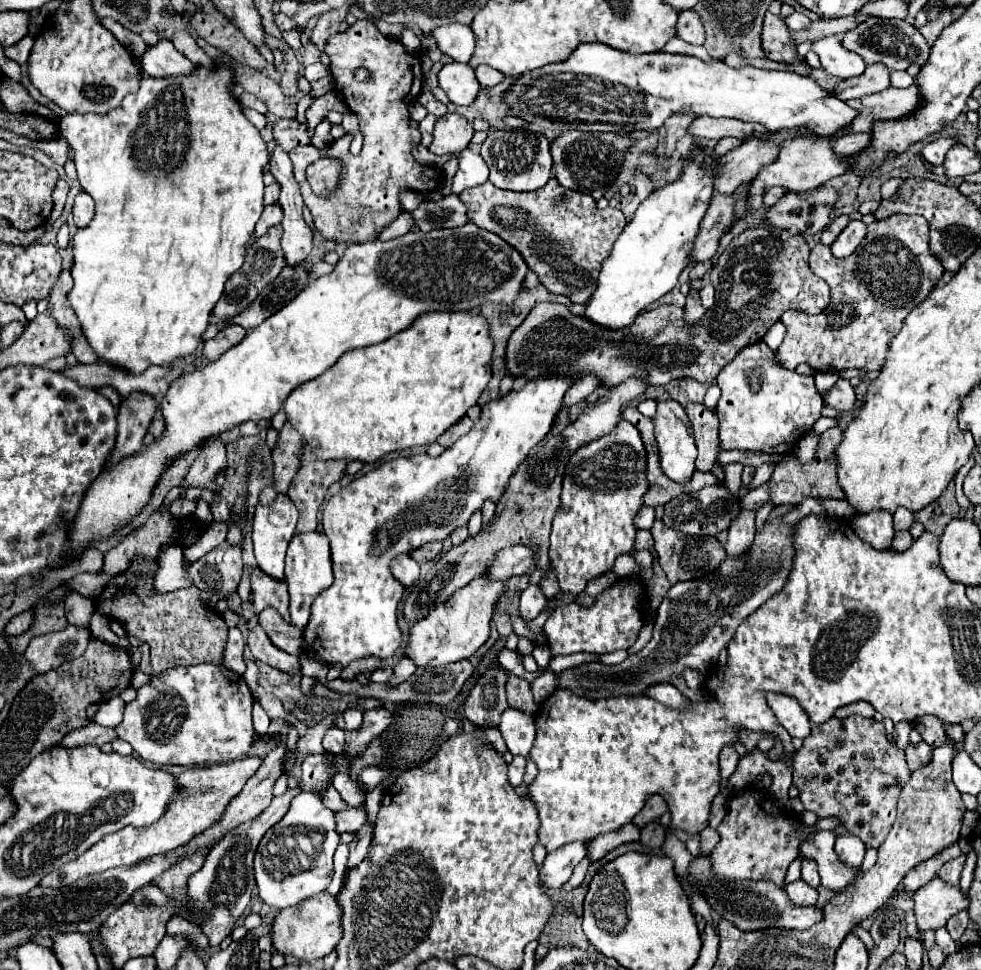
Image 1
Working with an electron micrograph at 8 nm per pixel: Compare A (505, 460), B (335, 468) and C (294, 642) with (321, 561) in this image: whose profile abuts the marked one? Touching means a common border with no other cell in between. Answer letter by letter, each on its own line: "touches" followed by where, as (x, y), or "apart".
A: touches (329, 585)
B: touches (305, 532)
C: touches (296, 626)

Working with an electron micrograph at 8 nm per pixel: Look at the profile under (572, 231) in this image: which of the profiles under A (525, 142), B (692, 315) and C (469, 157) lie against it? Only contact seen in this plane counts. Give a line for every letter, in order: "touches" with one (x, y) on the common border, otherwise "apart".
A: touches (517, 191)
B: apart
C: touches (472, 186)

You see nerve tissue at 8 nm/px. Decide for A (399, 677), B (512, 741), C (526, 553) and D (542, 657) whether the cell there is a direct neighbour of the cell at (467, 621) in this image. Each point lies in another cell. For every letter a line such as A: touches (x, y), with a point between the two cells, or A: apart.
A: touches (411, 660)
B: apart
C: touches (493, 580)
D: apart

